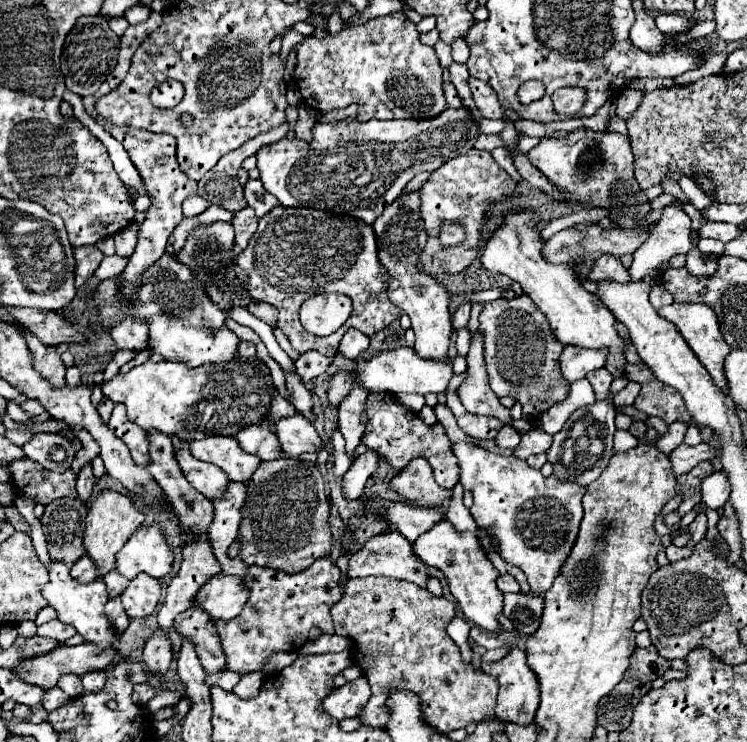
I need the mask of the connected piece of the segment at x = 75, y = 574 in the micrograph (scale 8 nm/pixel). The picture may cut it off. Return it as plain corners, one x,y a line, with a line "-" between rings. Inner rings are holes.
85,555
81,557
73,567
71,567
71,577
75,581
81,581
81,583
89,583
97,577
97,567
93,565
93,561

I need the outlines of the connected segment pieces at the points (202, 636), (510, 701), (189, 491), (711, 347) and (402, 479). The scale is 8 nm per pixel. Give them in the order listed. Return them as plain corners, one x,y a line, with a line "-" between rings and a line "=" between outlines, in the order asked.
193,605
185,613
177,615
173,621
173,629
181,637
189,637
193,645
197,645
197,657
207,673
225,669
225,655
215,625
199,605
=
513,647
511,653
507,657
503,657
501,661
495,661
489,665
481,663
481,669
499,679
501,687
499,687
499,697
497,697
497,707
495,707
497,717
507,723
531,725
535,711
537,711
537,705
539,705
539,683
537,683
535,673
529,669
529,665
525,661
525,651
=
149,431
147,437
149,437
149,455
151,455
151,465
147,469
155,477
155,481
161,485
161,489
169,495
169,501
179,517
179,525
183,529
193,529
191,539
197,541
203,533
207,533
207,529
213,521
213,505
205,495
201,495
197,489
193,489
193,485
189,485
189,481
185,479
185,475
179,469
179,463
175,459
173,443
169,441
169,437
159,431
=
671,303
667,307
663,307
659,311
659,315
667,321
671,321
679,333
683,335
683,339
687,341
687,345
693,349
693,353
697,355
697,359
703,363
703,367
711,373
713,383
729,395
729,387
725,385
725,369
723,369
723,361
725,357
731,353
731,347
725,343
725,339
719,333
719,323
717,323
717,315
713,313
713,309
709,309
707,305
679,305
679,303
=
413,459
405,471
389,481
393,489
407,501
419,507
441,505
451,497
451,489
443,489
435,483
433,471
425,459

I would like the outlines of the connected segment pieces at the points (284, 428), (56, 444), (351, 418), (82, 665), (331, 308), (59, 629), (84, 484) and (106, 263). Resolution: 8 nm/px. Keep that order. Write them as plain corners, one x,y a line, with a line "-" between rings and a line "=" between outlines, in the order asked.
301,415
281,417
273,425
273,433
279,439
281,451
289,457
297,457
305,451
319,453
323,445
323,439
315,431
315,427
=
37,433
33,441
23,447
31,461
37,461
49,471
69,471
75,459
75,449
69,441
57,433
=
361,385
353,387
353,393
345,397
339,405
339,431
343,433
347,445
345,451
353,459
355,447
361,443
361,437
365,433
367,417
365,417
365,401
369,397
367,389
361,389
=
81,643
77,647
61,645
59,649
53,649
53,653
23,661
13,673
17,673
21,681
27,681
29,685
37,685
47,691
55,687
59,677
65,673
85,675
87,671
105,671
115,655
115,649
103,651
91,643
=
323,293
301,305
301,325
317,337
327,337
349,319
351,311
353,301
347,295
=
55,619
55,621
49,621
49,623
45,623
45,625
41,625
39,629
37,629
37,635
41,635
41,637
51,637
51,639
55,639
55,641
59,641
59,643
65,643
69,637
73,637
77,631
71,627
71,625
65,625
65,623
61,623
59,619
=
83,467
79,479
77,479
77,493
79,493
79,499
83,501
83,505
89,503
89,497
93,493
93,473
91,473
91,467
=
113,255
113,257
105,257
103,261
101,261
101,265
99,265
99,269
95,271
95,277
97,279
111,279
111,277
117,277
123,269
125,269
125,263
127,263
127,259
123,259
123,257
117,257
117,255

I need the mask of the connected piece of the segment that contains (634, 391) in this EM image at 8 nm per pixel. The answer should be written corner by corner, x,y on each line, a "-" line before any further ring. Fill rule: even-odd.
629,381
627,383
627,387
623,389
623,391
619,391
615,397
613,397
613,403
617,405
617,407
627,407
627,405
633,405
633,401
635,401
635,397
639,395
639,383
633,383
633,381

